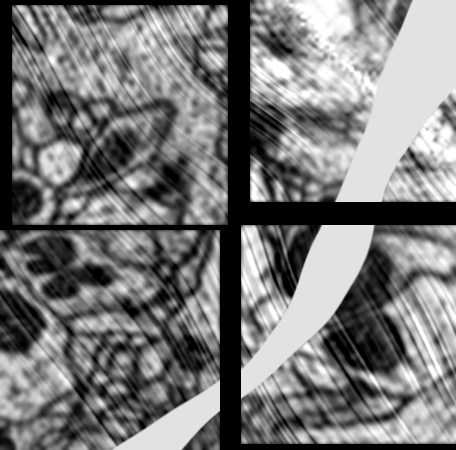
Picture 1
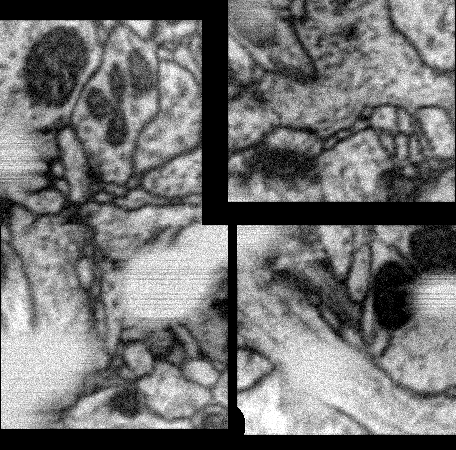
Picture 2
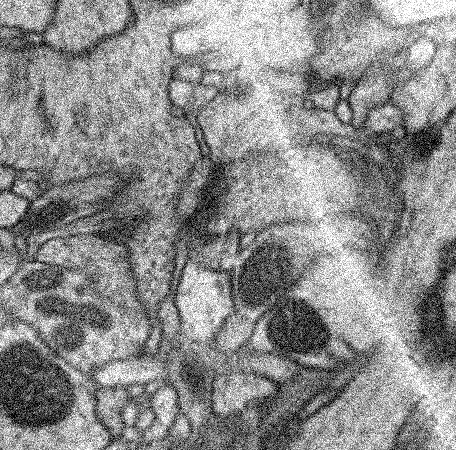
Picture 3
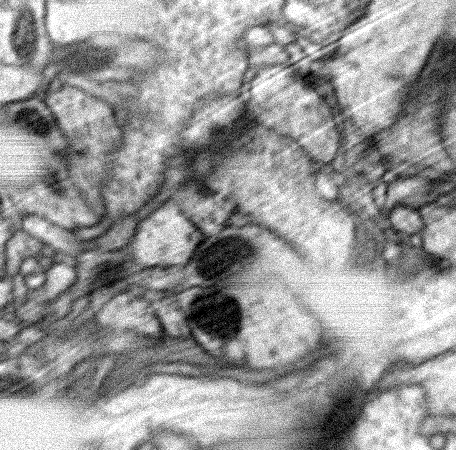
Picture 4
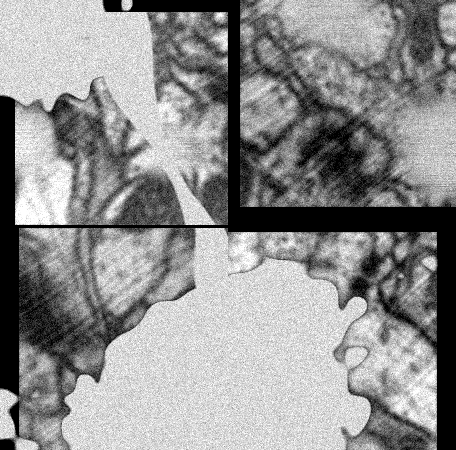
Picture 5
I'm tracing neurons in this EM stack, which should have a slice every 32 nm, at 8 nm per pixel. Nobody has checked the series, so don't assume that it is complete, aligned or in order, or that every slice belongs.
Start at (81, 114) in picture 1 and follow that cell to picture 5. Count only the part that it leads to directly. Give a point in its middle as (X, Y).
(455, 58)

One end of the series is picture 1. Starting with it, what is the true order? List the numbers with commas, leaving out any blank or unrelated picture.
1, 2, 3, 4, 5

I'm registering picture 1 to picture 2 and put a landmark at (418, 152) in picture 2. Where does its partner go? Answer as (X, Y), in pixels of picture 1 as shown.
(262, 14)

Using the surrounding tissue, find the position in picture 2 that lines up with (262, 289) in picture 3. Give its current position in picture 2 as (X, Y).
(426, 254)

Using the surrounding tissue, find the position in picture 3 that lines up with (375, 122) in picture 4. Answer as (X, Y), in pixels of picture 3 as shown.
(306, 57)

